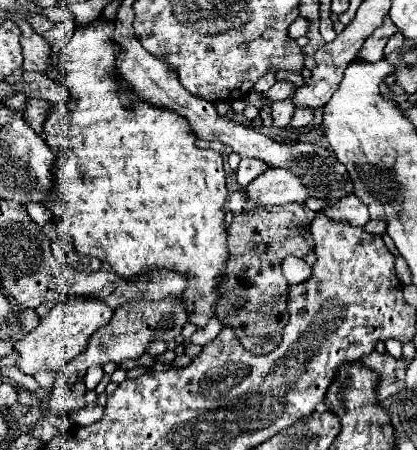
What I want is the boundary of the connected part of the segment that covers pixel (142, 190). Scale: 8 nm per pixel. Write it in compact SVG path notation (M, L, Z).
M97 19L93 25L83 27L83 29L75 29L73 41L67 45L67 49L63 51L63 55L59 57L51 57L51 61L59 63L65 71L65 79L67 79L67 87L71 89L71 101L63 107L51 105L49 107L49 115L43 127L45 133L45 141L49 147L53 147L53 151L57 153L57 187L55 187L55 197L47 199L45 207L49 207L53 211L53 221L57 225L59 233L69 233L75 241L75 251L79 255L85 257L97 257L99 261L103 261L105 265L111 267L113 273L117 273L121 279L135 279L141 277L153 269L167 269L167 271L175 271L187 277L187 287L185 291L179 295L179 301L183 303L189 321L195 323L197 329L203 329L207 325L207 321L215 315L215 303L219 299L219 279L225 275L225 265L229 259L229 249L227 249L227 229L225 229L225 201L229 195L227 189L227 179L225 179L225 167L223 167L223 157L217 151L209 151L209 149L199 149L195 147L195 135L189 133L187 121L179 119L179 115L175 115L173 111L167 109L159 109L159 107L151 107L149 103L135 103L133 109L125 109L119 101L119 81L115 79L115 57L119 53L119 45L113 43L109 39L109 33L113 31L113 23L111 21L101 21Z

